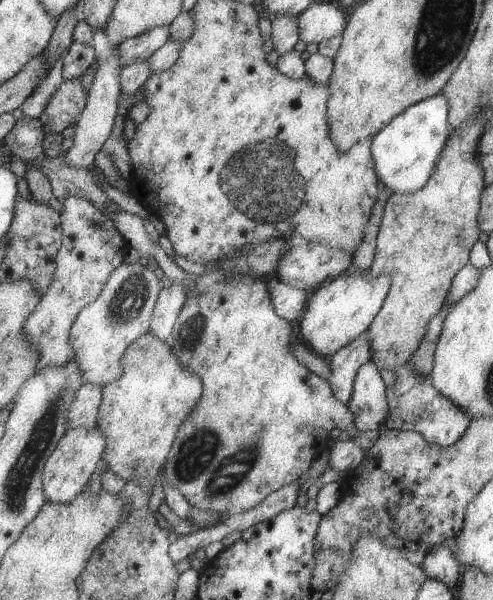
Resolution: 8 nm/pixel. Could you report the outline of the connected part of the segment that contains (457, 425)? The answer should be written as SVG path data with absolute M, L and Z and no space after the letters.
M410 364L400 366L396 372L397 380L388 388L390 417L385 426L400 431L417 431L432 445L452 447L467 432L471 424L470 415L459 408L450 398L443 396L433 386L429 377L423 377Z

